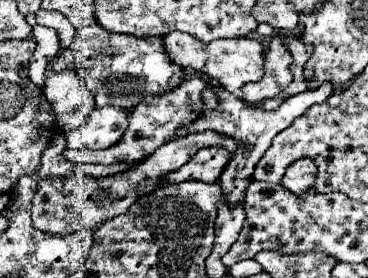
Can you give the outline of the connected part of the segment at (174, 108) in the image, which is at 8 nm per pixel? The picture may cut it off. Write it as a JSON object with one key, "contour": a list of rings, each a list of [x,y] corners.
{"contour":[[[193,77],[193,79],[183,79],[183,83],[179,87],[175,87],[175,91],[167,91],[163,95],[155,95],[155,99],[143,99],[143,103],[139,103],[139,107],[133,107],[131,119],[129,119],[129,127],[123,135],[123,139],[119,143],[115,143],[115,147],[109,147],[105,151],[87,151],[87,149],[65,149],[63,155],[67,161],[71,163],[99,163],[99,165],[111,165],[111,163],[133,163],[133,161],[141,161],[145,157],[149,157],[159,145],[163,145],[165,141],[173,139],[173,133],[177,127],[191,123],[193,119],[201,117],[203,113],[203,99],[201,99],[201,91],[205,89],[205,79]]]}

